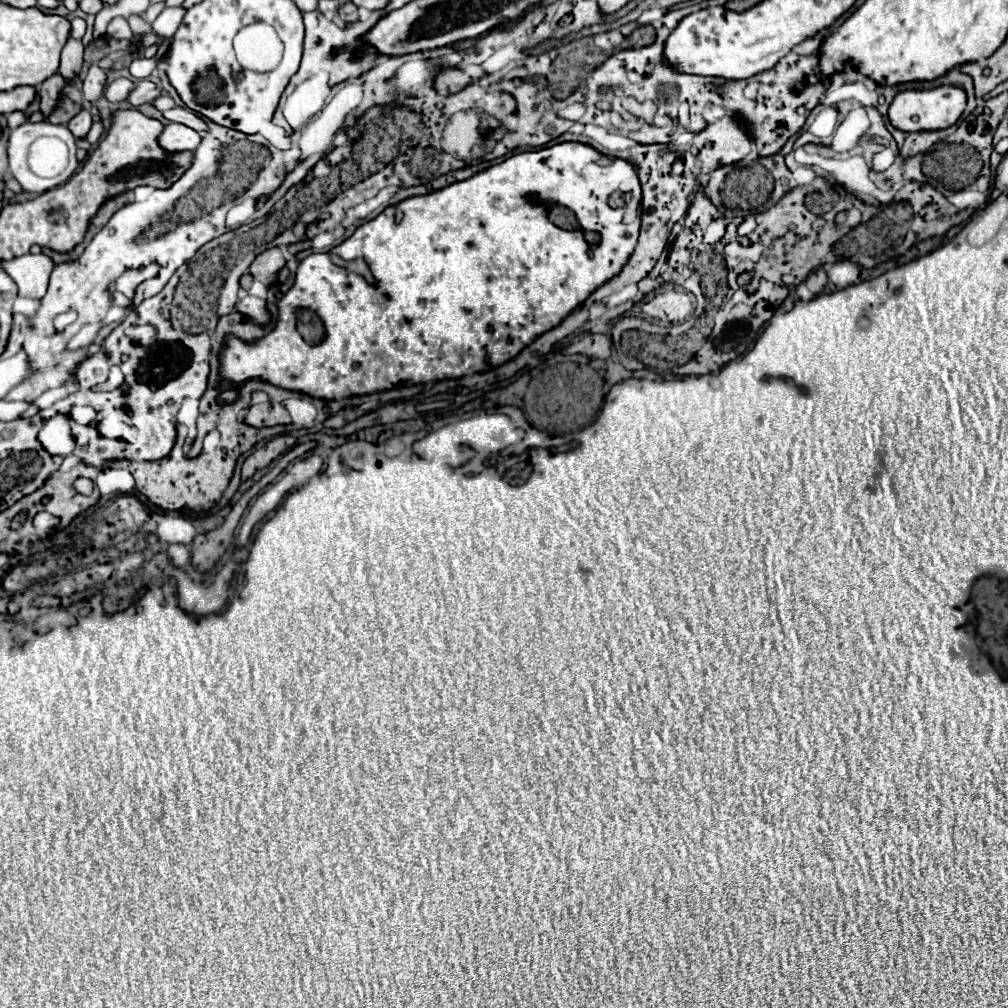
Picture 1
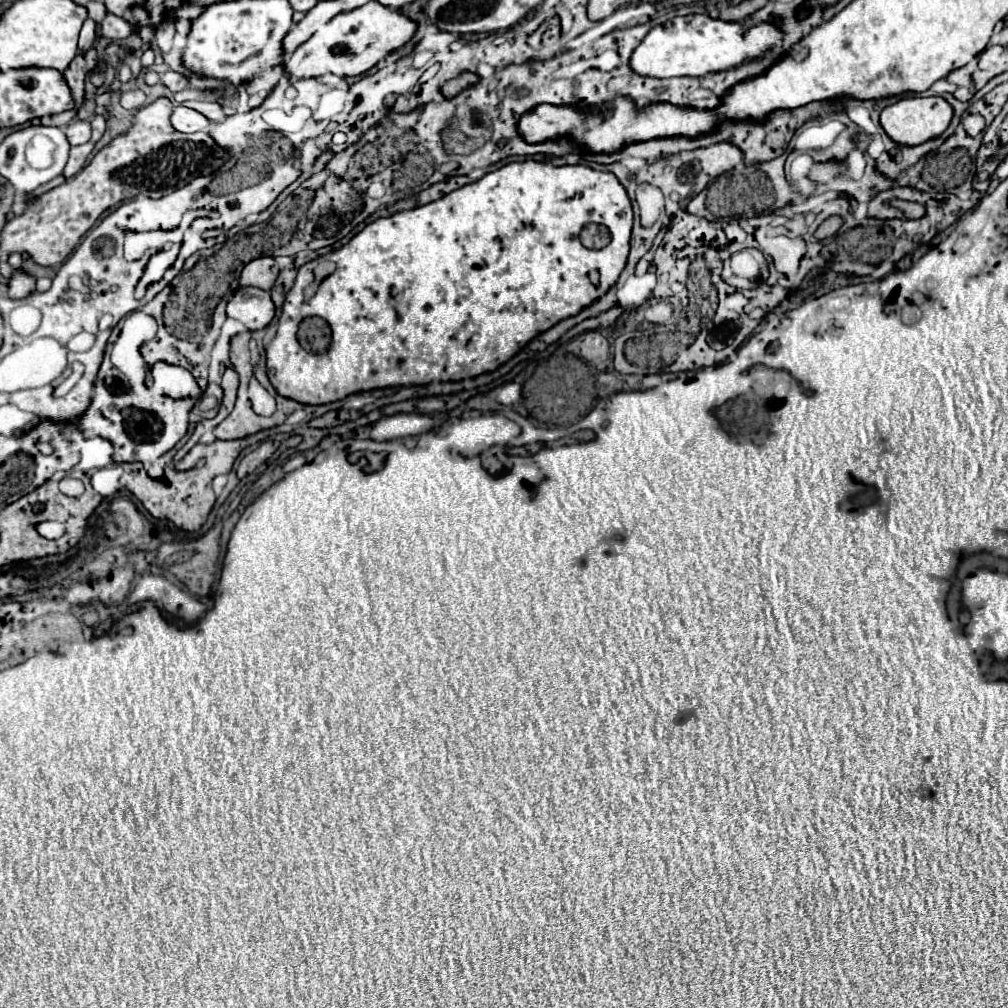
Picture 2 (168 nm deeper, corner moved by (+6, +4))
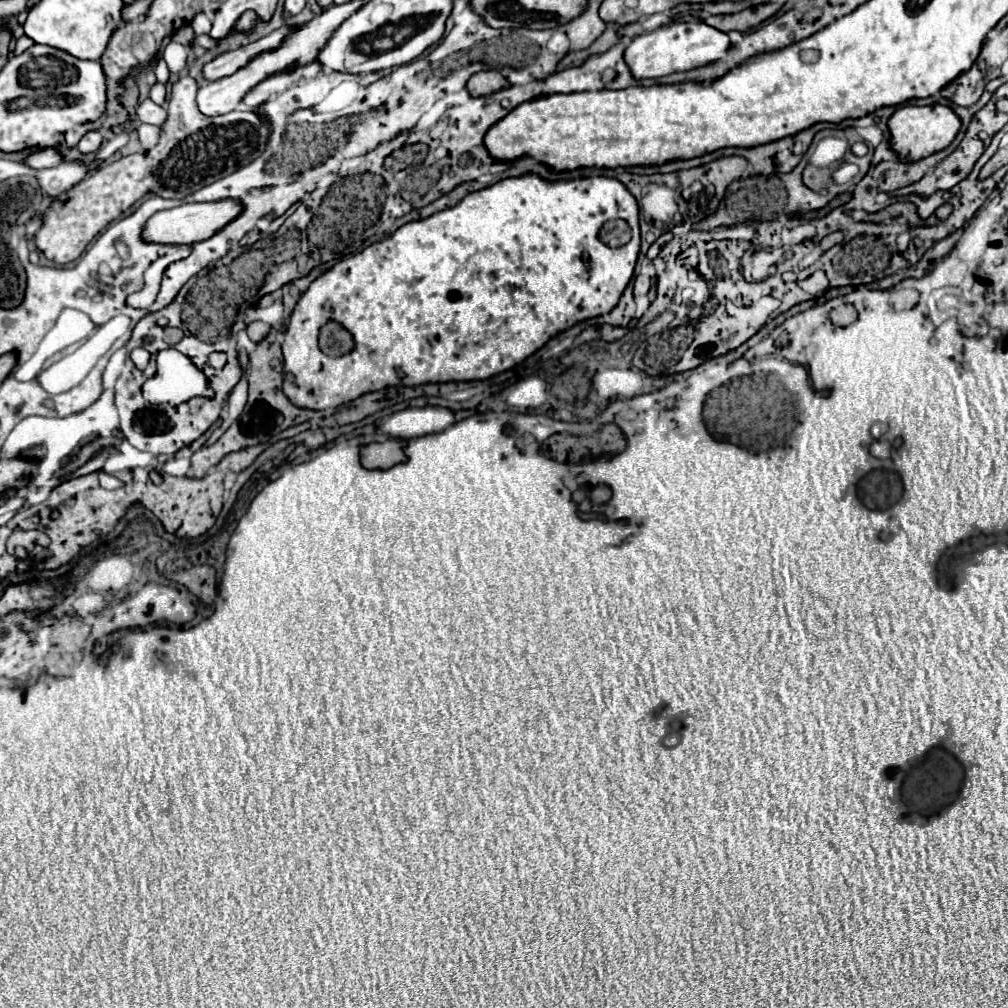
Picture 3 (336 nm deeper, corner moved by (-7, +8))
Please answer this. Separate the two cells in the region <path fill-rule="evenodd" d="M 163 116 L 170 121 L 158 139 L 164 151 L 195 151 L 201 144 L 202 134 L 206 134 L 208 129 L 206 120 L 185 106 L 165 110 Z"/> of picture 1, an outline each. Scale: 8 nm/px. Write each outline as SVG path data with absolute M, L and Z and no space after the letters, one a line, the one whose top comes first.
M175 106L165 110L163 116L170 122L184 124L201 134L206 134L208 129L206 120L202 116L196 115L194 111L189 111L185 106Z
M168 122L158 143L169 153L195 151L201 144L202 134L180 123Z

